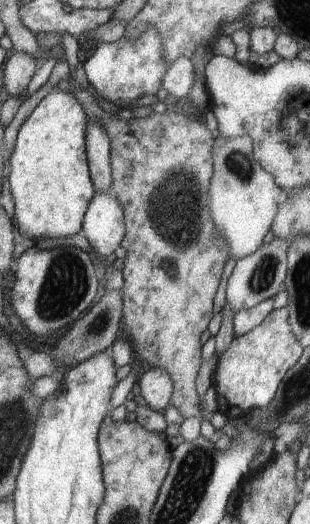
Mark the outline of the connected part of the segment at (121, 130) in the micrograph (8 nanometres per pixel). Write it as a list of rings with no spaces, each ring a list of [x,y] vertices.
[[[72,89],[71,92],[83,105],[88,118],[95,123],[102,125],[110,138],[110,159],[113,179],[111,192],[113,192],[114,196],[123,207],[126,224],[126,233],[120,244],[120,246],[125,248],[126,252],[124,268],[122,271],[122,274],[124,275],[124,284],[122,287],[122,322],[123,330],[129,335],[129,340],[131,340],[131,344],[134,348],[134,359],[137,359],[141,364],[147,362],[149,366],[162,368],[162,370],[169,373],[174,386],[170,406],[175,406],[185,419],[189,417],[199,417],[202,410],[200,396],[196,389],[196,376],[203,360],[203,345],[201,344],[200,338],[203,331],[207,329],[209,320],[213,318],[213,298],[215,298],[217,288],[219,288],[219,284],[221,284],[221,274],[223,274],[223,267],[225,266],[225,262],[229,259],[230,252],[228,242],[222,237],[221,233],[215,232],[215,225],[213,224],[213,219],[210,215],[209,187],[214,171],[212,148],[216,133],[211,132],[204,123],[195,120],[193,116],[189,117],[184,113],[151,112],[150,115],[144,118],[131,117],[124,112],[113,114],[103,110],[101,104],[93,95],[91,95],[91,93],[89,93],[89,91],[85,89]]]

